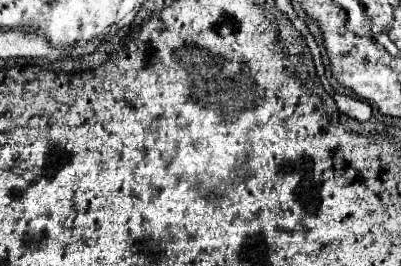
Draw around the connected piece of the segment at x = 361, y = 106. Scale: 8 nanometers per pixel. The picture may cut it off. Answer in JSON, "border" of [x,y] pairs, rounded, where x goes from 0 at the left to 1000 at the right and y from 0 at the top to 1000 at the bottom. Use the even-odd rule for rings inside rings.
{"border":[[[828,353],[848,429],[863,429],[893,459],[918,459],[928,444],[928,406],[918,383],[888,376],[888,368],[868,368],[863,353]]]}

